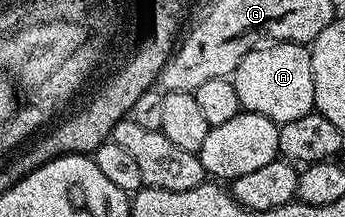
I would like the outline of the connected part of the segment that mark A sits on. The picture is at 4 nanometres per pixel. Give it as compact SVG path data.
M271 42L263 47L253 48L247 56L242 57L232 79L236 98L240 98L242 108L260 114L279 126L292 122L292 118L304 118L304 114L315 111L309 47Z

